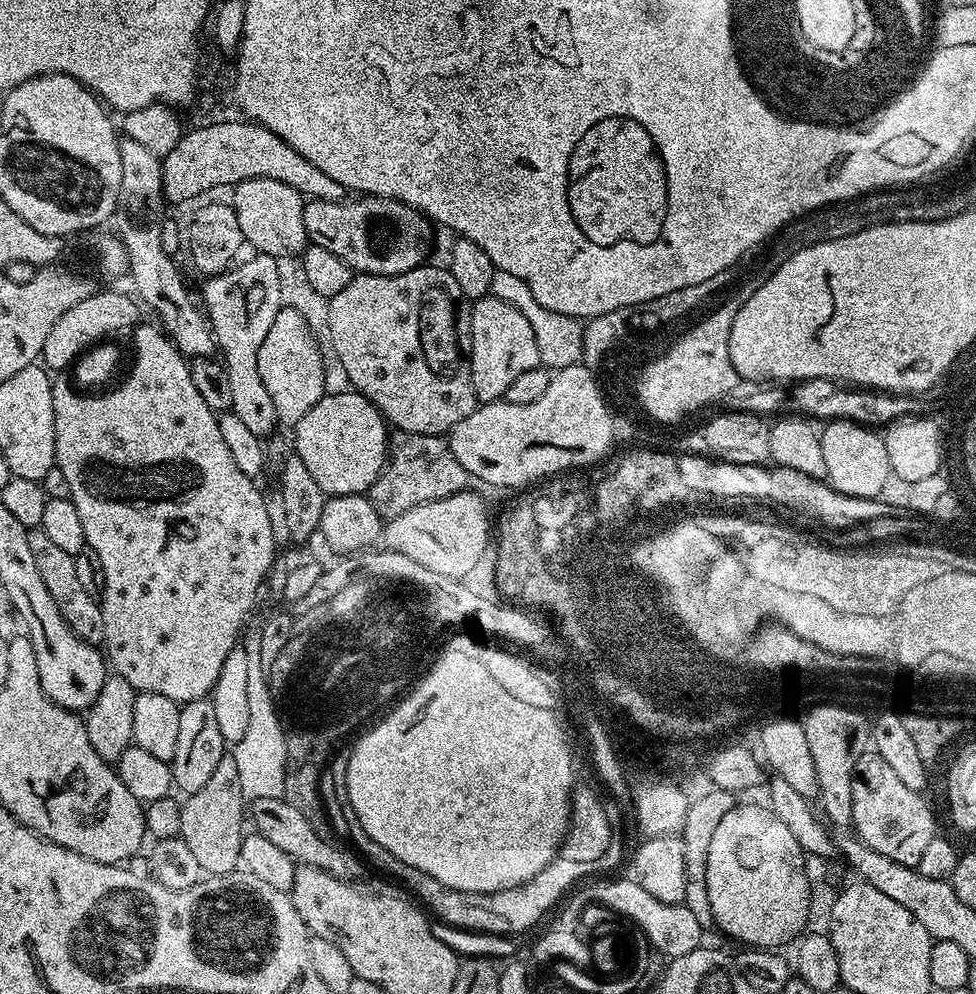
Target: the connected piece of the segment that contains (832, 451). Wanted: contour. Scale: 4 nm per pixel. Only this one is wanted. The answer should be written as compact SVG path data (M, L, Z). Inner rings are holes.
M836 418L825 423L820 432L822 458L826 461L826 480L832 487L847 496L876 498L892 476L890 458L886 458L883 435L863 423Z

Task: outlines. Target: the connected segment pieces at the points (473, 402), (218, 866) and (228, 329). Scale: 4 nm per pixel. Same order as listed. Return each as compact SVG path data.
M421 266L414 270L406 270L402 274L393 276L366 276L363 274L353 275L350 286L345 286L341 292L330 297L329 324L331 337L334 342L335 353L343 363L343 368L349 374L349 382L355 391L361 392L373 406L384 415L385 421L393 429L401 432L413 432L423 436L439 436L451 432L462 418L470 418L470 414L478 406L474 386L472 385L472 365L470 353L472 350L472 335L470 334L470 304L464 299L462 290L458 290L458 282L448 272L447 267L428 268Z
M226 752L218 762L213 777L202 790L191 793L181 805L182 830L180 837L186 842L207 875L224 875L235 871L240 864L241 842L244 837L242 816L246 814L246 801L239 781L235 753Z
M260 254L253 257L241 268L233 266L227 272L207 277L203 281L202 308L212 325L216 347L230 378L232 412L245 426L250 426L255 436L268 438L278 428L278 410L274 410L274 402L262 383L262 374L258 374L258 350L262 350L262 342L270 326L274 326L274 318L278 318L281 295L274 268L268 266L264 272L265 257Z

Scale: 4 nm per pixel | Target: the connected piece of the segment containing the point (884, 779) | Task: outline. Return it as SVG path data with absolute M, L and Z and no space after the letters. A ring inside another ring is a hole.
M865 751L856 760L852 775L851 827L870 850L878 850L878 854L886 854L886 858L894 858L894 862L917 867L926 845L938 832L924 798L905 786L875 751Z

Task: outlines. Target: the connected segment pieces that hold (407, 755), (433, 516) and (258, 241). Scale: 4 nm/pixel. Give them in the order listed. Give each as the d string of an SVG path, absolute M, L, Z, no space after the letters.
M448 655L440 664L434 665L436 670L425 671L424 677L420 681L417 679L407 695L399 701L401 704L389 716L382 717L353 746L352 753L348 756L348 769L344 772L344 784L348 787L348 804L352 807L351 815L359 820L362 830L374 842L378 842L379 846L384 846L394 858L400 859L406 866L428 874L447 888L467 893L489 893L518 887L534 878L558 856L560 845L568 833L569 816L572 813L572 790L577 779L576 772L572 769L573 745L565 746L560 728L556 727L555 720L552 720L547 712L529 708L503 687L497 687L491 676L475 660L465 659L461 655Z
M473 490L455 492L453 496L443 496L440 500L422 502L422 506L413 506L406 514L398 514L398 518L387 521L382 533L383 547L394 550L398 554L406 554L406 558L414 558L414 562L422 562L437 574L446 574L453 578L468 578L468 575L480 564L484 551L489 551L488 508L484 500Z
M250 178L235 185L230 203L238 214L238 226L242 226L244 243L250 249L268 258L281 256L299 257L310 241L304 225L305 197L298 190L286 186L286 182L274 182L274 178Z

